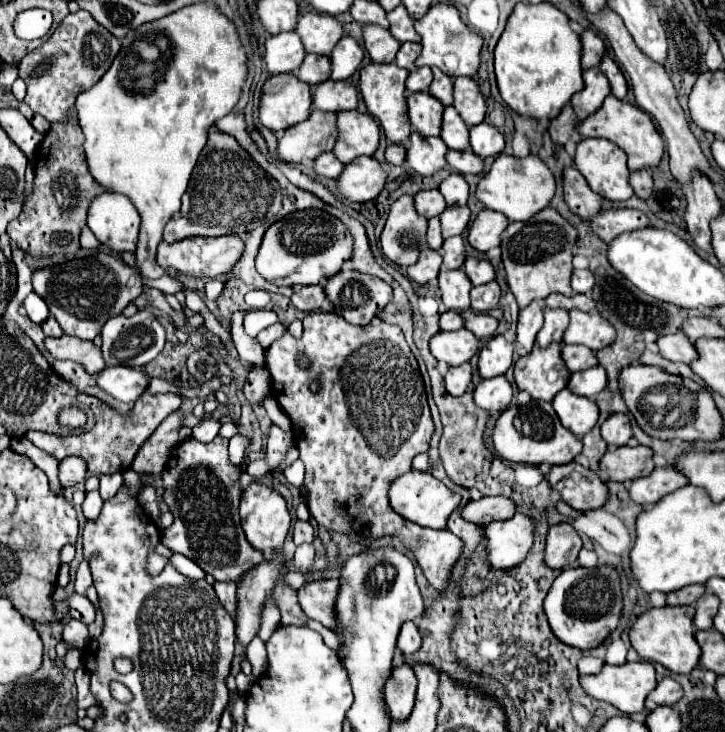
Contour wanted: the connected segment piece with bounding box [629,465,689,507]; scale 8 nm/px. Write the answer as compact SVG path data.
M667 465L667 467L655 467L655 471L649 477L643 479L635 479L629 487L629 497L641 505L641 507L649 507L655 505L661 497L669 495L671 491L687 485L687 477L683 477L683 473L679 473L675 467Z

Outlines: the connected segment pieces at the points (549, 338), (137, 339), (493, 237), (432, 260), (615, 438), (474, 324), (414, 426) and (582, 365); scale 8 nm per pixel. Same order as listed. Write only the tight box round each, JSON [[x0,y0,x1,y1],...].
[[535,309,569,347],[101,311,165,367],[467,209,509,251],[405,249,441,285],[601,413,631,445],[461,309,497,339],[265,313,461,591],[561,345,597,373]]

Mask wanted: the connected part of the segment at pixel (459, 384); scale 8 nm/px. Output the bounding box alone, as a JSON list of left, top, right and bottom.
[445,363,471,397]

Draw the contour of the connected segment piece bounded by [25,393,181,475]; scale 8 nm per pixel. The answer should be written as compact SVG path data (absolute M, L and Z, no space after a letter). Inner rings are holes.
M143 393L139 397L139 401L135 403L135 407L131 409L129 419L123 419L119 413L115 413L111 407L107 407L105 403L101 403L95 397L89 395L79 395L77 397L77 405L85 405L91 407L91 411L95 413L97 423L91 427L91 431L85 431L81 435L47 435L47 433L39 433L39 431L29 431L25 437L39 449L47 451L49 455L53 455L57 461L75 455L75 457L83 457L87 463L89 473L97 473L97 475L105 475L105 473L123 473L131 467L137 451L141 449L141 445L153 435L153 431L173 413L181 407L181 397L177 393L161 393L161 395L149 395Z

